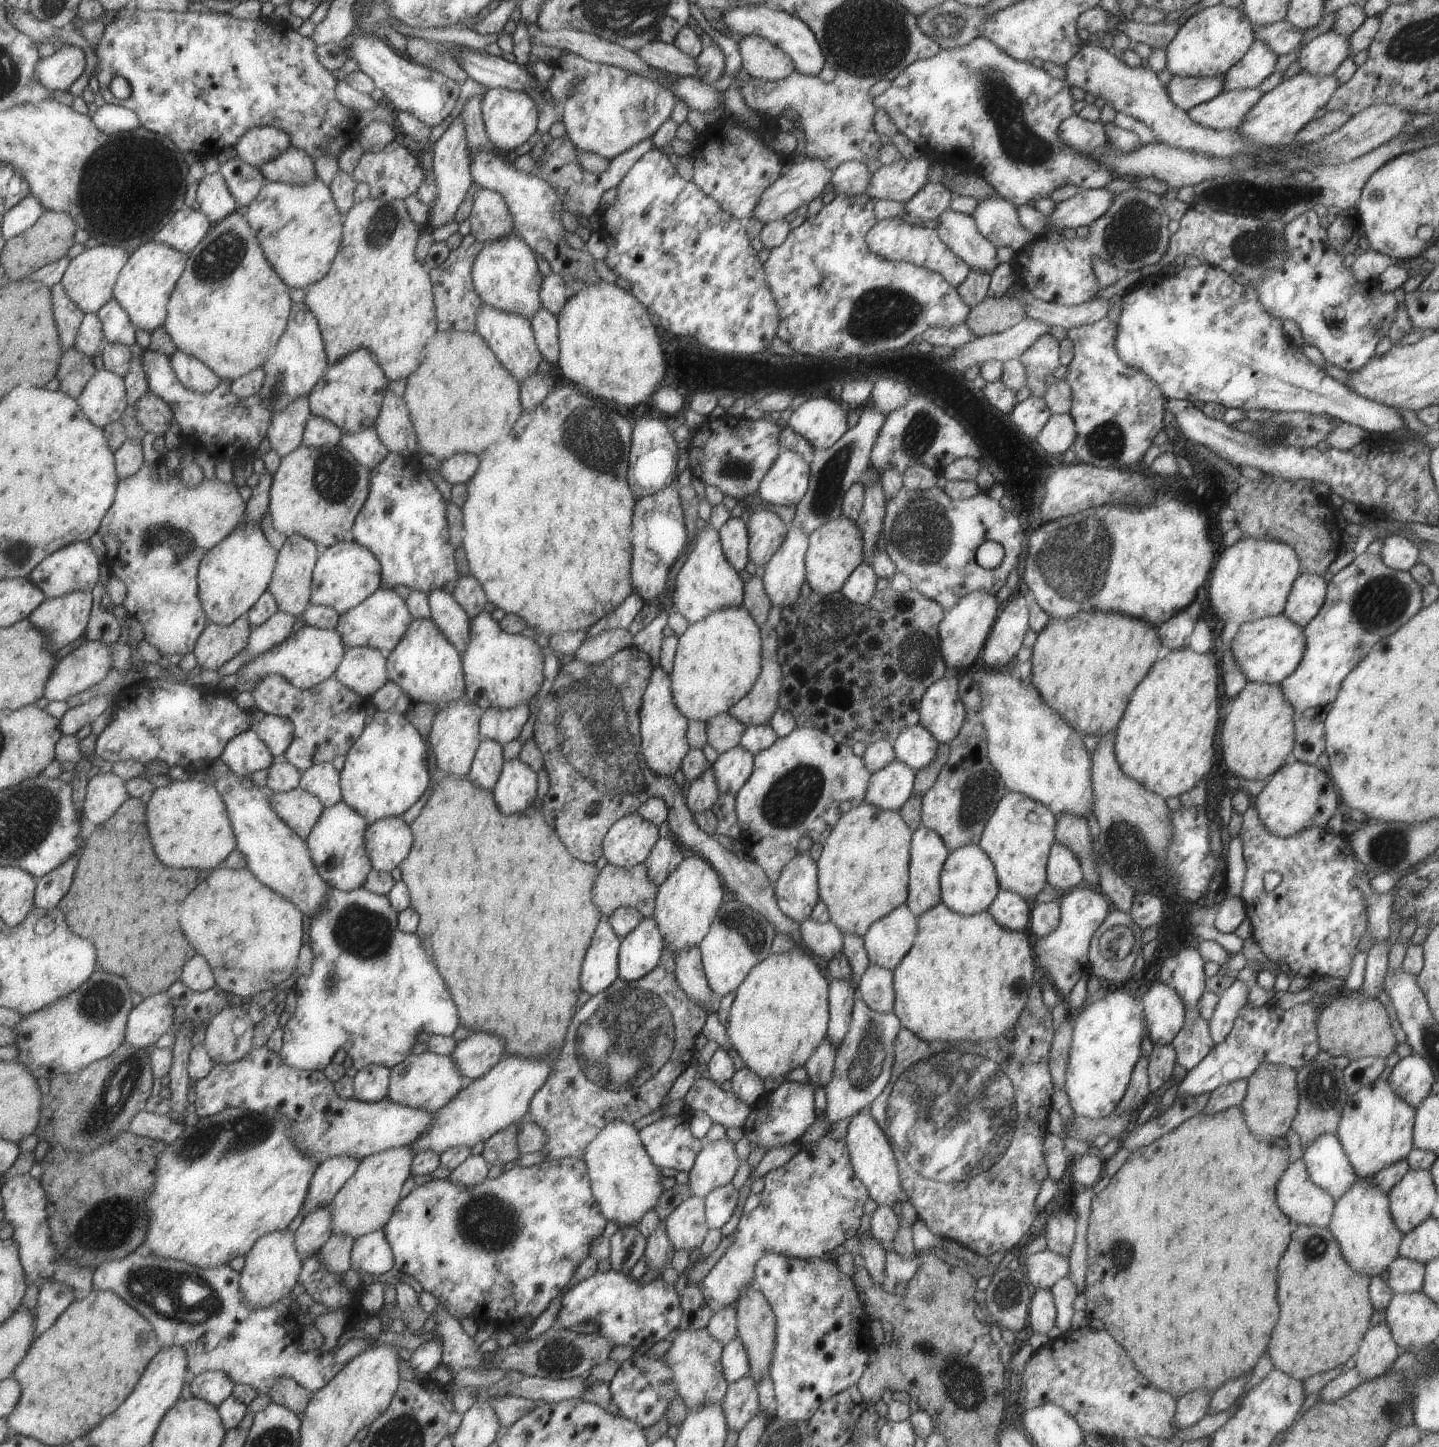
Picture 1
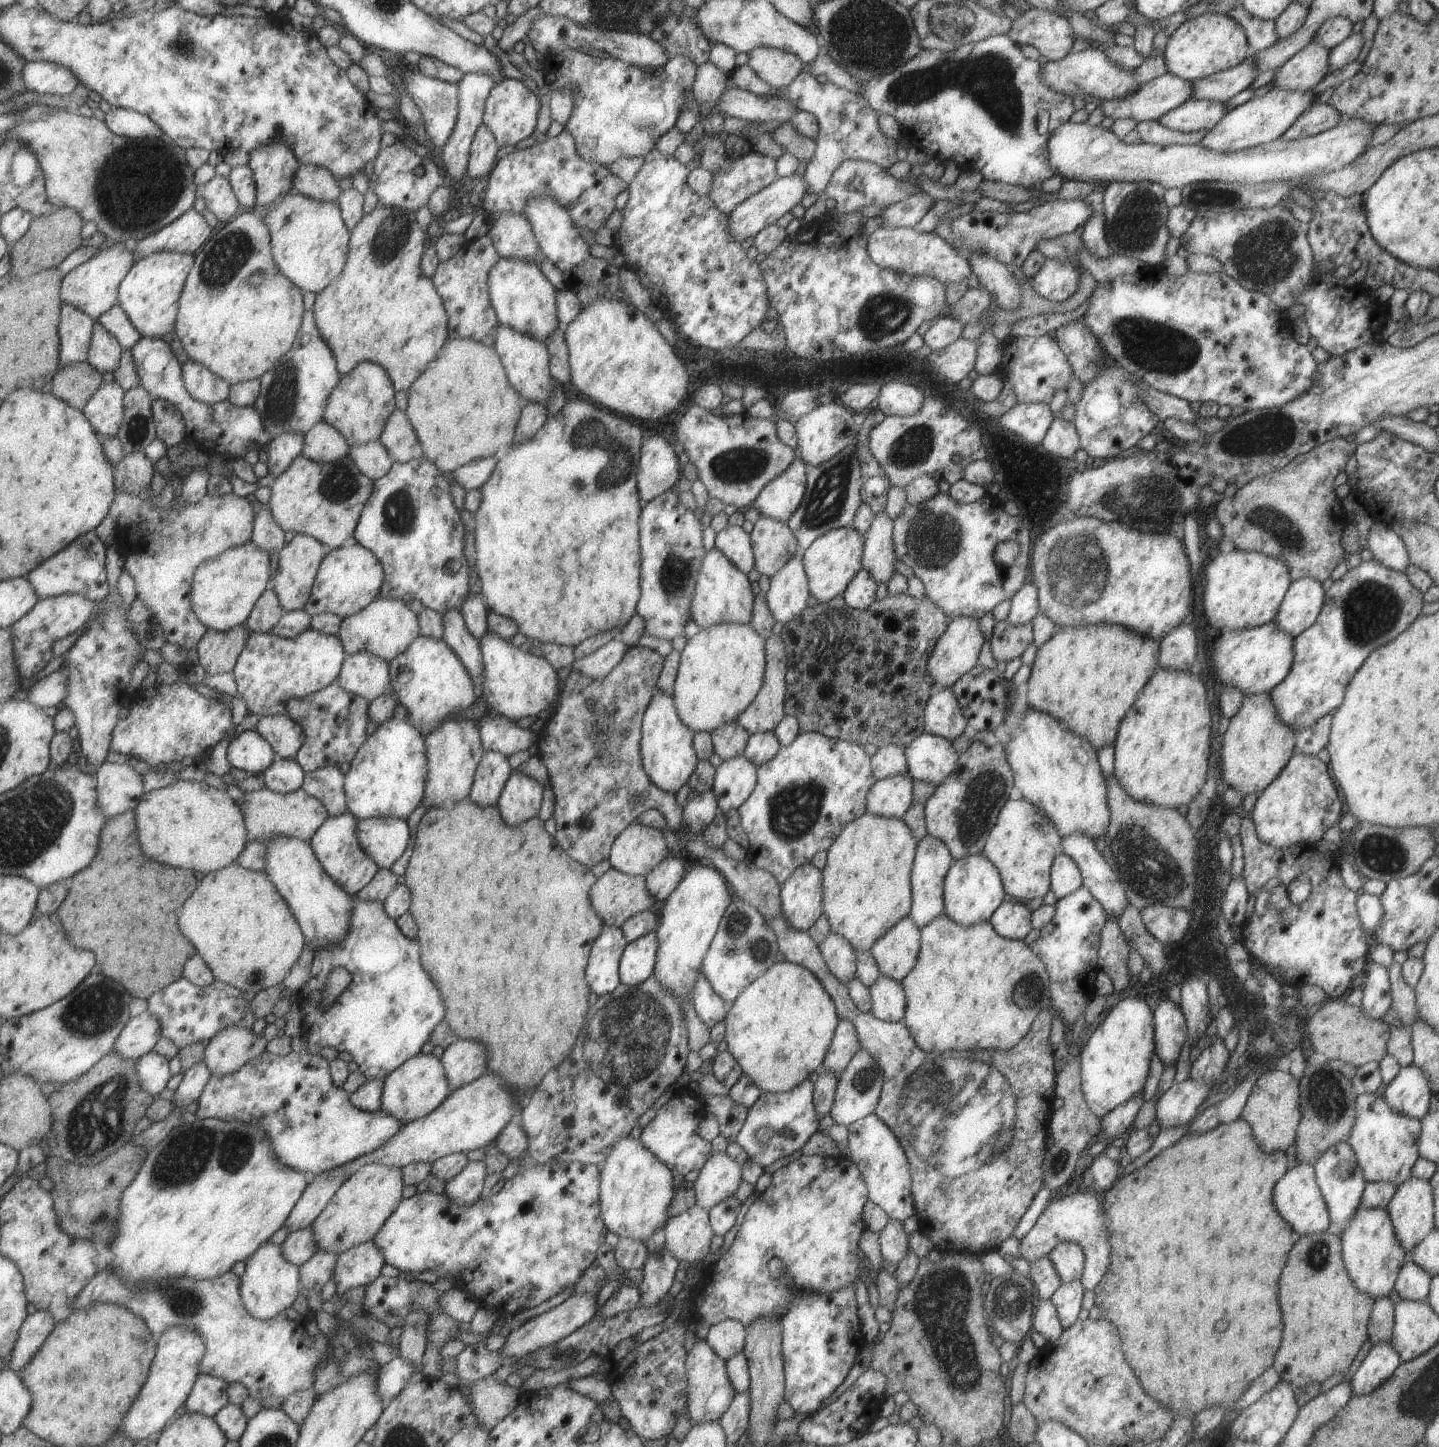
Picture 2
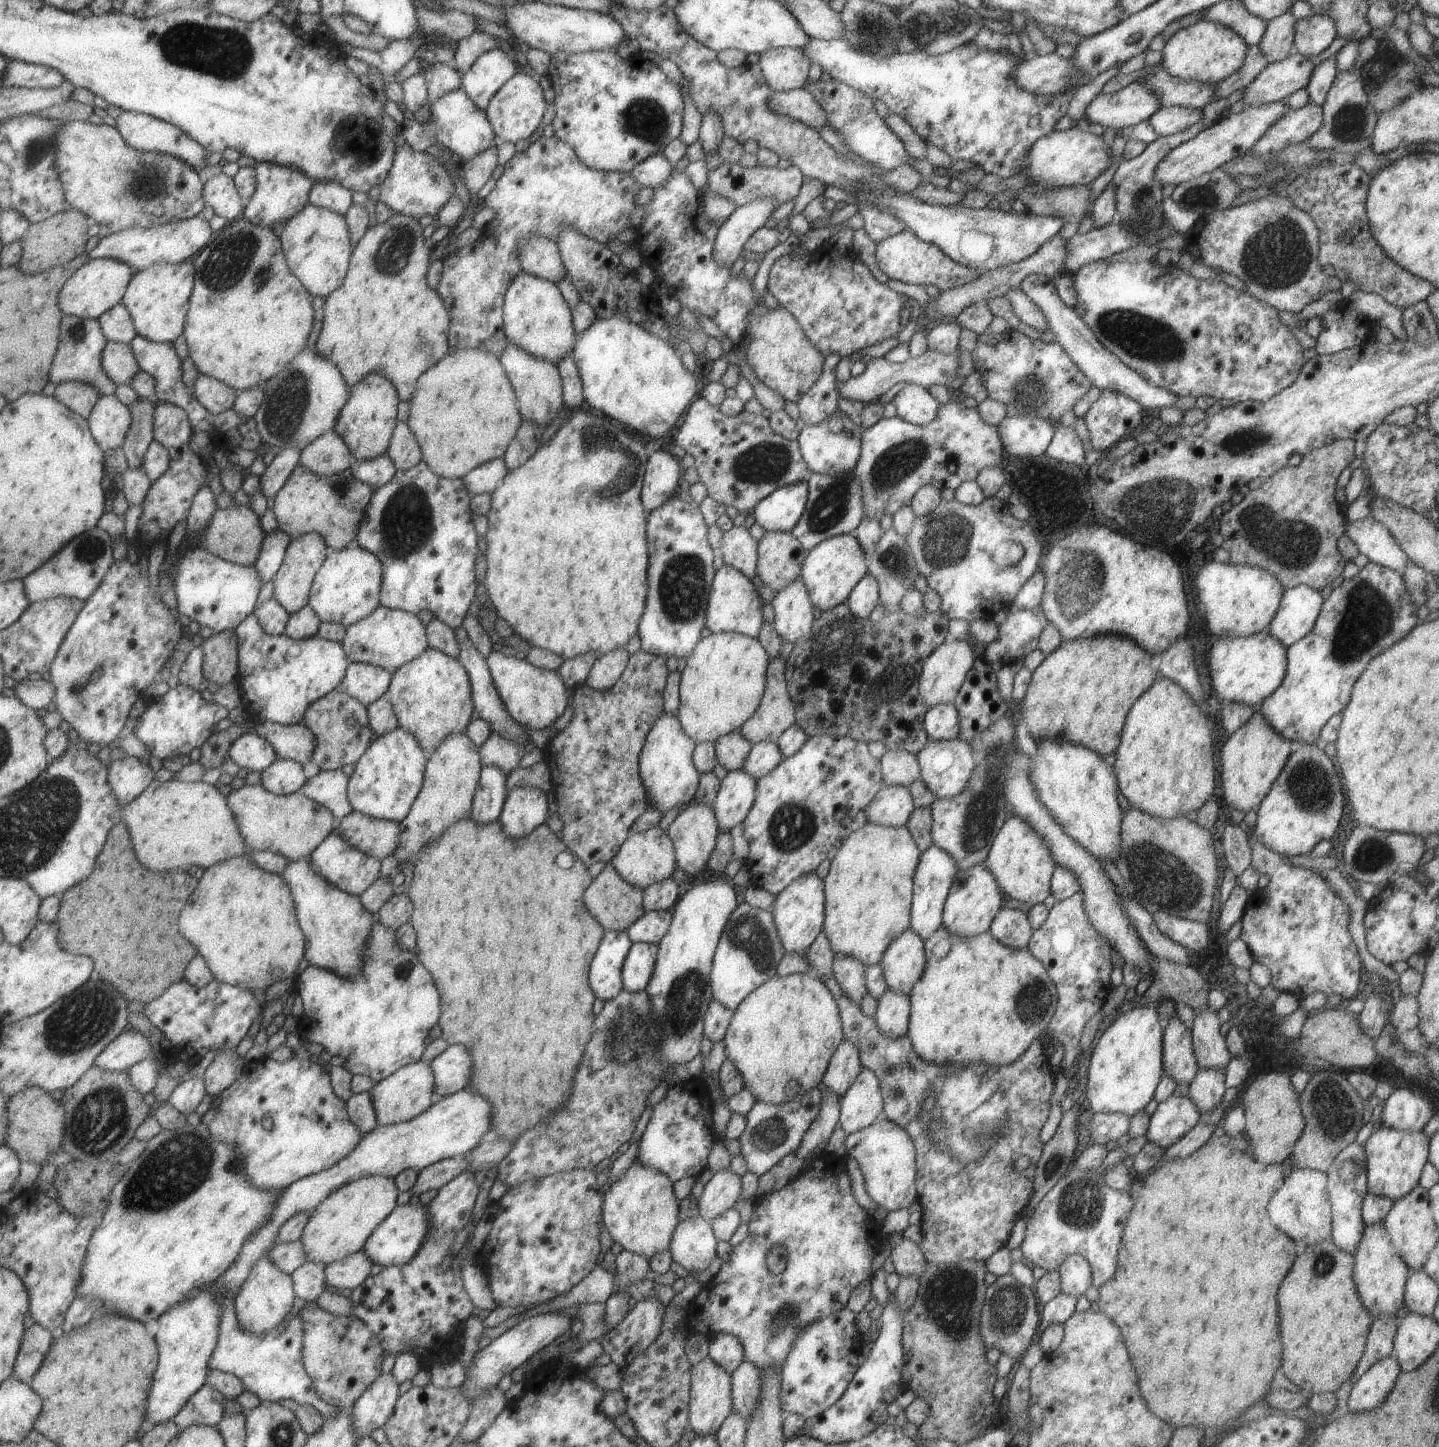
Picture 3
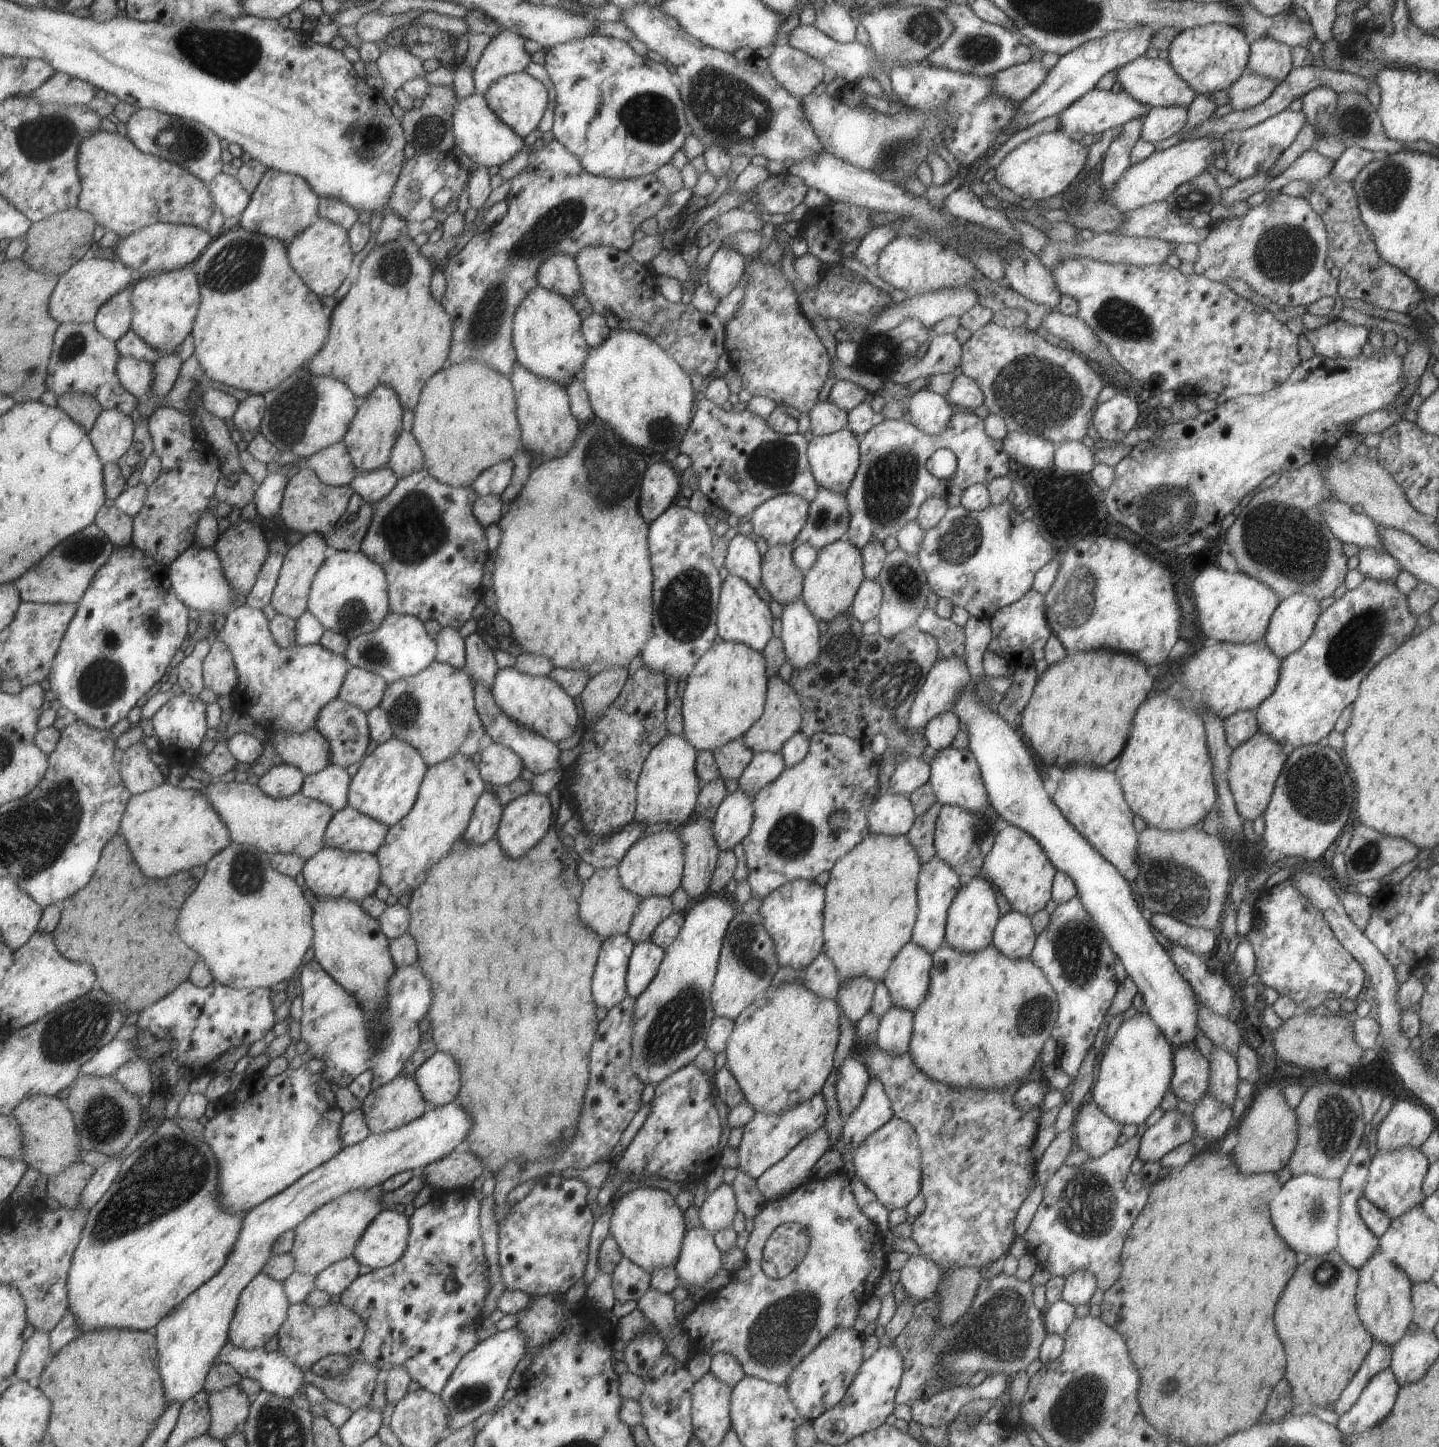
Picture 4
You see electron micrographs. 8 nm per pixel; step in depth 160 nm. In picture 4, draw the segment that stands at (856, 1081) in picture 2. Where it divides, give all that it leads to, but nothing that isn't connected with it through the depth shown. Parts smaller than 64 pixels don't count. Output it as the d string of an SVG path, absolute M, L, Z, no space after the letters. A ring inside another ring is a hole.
M870 1078L857 1108L844 1118L840 1132L842 1141L853 1149L893 1117L891 1101L884 1091L884 1086L879 1079Z

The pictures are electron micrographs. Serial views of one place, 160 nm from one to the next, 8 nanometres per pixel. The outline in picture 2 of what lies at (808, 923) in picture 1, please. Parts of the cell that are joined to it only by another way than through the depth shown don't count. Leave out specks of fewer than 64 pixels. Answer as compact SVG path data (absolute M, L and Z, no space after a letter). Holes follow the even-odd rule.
M830 932L820 942L818 949L829 972L841 984L847 985L848 981L856 976L856 951L842 936Z

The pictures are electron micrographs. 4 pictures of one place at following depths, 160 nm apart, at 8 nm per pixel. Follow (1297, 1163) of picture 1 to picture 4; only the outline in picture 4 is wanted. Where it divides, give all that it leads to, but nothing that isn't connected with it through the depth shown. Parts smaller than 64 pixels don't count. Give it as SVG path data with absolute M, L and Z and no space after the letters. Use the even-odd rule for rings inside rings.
M1310 1174L1291 1177L1270 1200L1271 1222L1285 1244L1298 1257L1316 1257L1336 1248L1340 1213L1340 1180L1327 1180Z

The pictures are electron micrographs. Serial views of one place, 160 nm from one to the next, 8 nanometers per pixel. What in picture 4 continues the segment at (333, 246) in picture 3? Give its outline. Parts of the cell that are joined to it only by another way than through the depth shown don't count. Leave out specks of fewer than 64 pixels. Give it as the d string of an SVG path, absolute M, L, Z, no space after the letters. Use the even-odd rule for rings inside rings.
M319 217L287 246L289 264L317 296L339 295L341 282L349 274L352 254L348 232L341 225Z

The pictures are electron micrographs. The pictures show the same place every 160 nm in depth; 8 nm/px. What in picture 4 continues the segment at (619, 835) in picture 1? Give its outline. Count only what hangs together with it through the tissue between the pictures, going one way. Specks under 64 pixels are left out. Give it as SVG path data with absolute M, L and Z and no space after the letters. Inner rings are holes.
M675 829L660 831L637 839L622 856L617 866L621 884L641 899L670 897L680 886L684 867L684 844Z

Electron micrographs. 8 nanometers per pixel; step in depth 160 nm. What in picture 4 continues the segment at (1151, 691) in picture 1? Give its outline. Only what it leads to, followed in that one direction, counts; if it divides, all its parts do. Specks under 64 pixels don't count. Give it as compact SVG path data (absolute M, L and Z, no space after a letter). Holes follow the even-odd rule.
M1159 692L1141 704L1115 770L1123 798L1147 827L1180 831L1203 820L1216 806L1212 762L1202 718Z

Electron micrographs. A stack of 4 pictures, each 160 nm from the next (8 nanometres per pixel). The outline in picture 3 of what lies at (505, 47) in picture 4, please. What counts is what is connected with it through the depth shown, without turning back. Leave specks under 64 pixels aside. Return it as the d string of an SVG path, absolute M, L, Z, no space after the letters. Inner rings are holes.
M499 47L483 51L460 76L461 89L485 112L493 93L515 73L517 68Z

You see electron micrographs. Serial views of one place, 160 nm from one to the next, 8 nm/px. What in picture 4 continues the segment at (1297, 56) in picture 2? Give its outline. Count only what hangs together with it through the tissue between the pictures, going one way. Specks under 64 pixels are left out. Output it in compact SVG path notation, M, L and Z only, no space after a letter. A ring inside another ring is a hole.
M1251 72L1243 74L1228 88L1229 106L1233 111L1242 111L1263 102L1277 83Z

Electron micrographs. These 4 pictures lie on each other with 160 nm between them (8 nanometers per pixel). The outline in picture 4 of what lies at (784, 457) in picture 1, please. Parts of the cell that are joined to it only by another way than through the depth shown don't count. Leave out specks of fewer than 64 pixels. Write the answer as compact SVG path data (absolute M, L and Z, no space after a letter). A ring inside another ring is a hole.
M777 495L758 504L748 516L752 524L751 535L764 540L769 547L795 544L797 533L805 524L810 504L797 495Z

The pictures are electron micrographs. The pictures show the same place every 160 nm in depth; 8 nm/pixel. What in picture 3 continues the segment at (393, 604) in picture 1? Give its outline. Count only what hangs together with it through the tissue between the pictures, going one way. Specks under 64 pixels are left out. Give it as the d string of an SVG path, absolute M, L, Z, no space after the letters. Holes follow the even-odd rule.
M381 605L374 608L369 616L349 625L340 643L351 663L372 664L389 672L421 656L428 648L425 627L415 614L399 609L388 609Z

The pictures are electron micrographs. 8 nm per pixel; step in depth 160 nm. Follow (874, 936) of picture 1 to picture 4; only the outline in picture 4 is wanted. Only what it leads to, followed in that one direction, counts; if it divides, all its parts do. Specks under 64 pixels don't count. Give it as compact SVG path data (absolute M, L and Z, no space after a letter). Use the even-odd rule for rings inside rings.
M913 941L907 942L893 957L882 983L888 990L893 1007L912 1014L929 990L932 956Z

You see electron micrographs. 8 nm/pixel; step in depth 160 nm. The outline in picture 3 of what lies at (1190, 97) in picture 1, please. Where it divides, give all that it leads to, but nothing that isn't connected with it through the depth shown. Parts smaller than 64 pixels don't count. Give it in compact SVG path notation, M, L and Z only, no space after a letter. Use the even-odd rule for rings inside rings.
M1137 81L1114 93L1099 93L1083 110L1086 122L1115 130L1135 126L1160 107L1157 97Z

